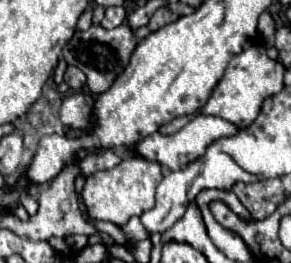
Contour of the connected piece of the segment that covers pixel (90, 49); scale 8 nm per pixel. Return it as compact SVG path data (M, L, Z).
M93 25L93 27L89 27L89 31L85 31L85 33L77 31L73 35L73 39L63 49L63 57L65 57L65 61L69 65L79 67L87 75L89 91L93 95L101 95L123 73L123 69L127 67L135 45L137 43L135 43L135 37L133 37L133 31L131 31L129 25L119 25L119 27L111 29L111 31L103 29L101 25L97 25L97 27Z

